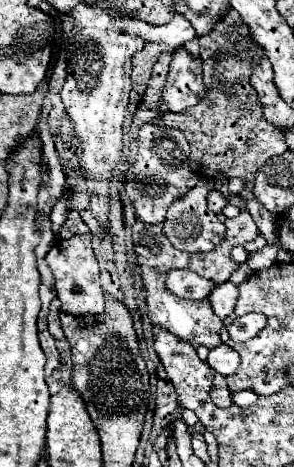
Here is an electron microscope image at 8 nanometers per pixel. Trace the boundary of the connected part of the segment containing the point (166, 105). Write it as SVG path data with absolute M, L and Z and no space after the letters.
M180 47L172 53L170 71L166 85L162 89L162 99L158 103L158 117L168 111L184 111L206 97L206 85L202 77L202 61L192 59L192 55Z

